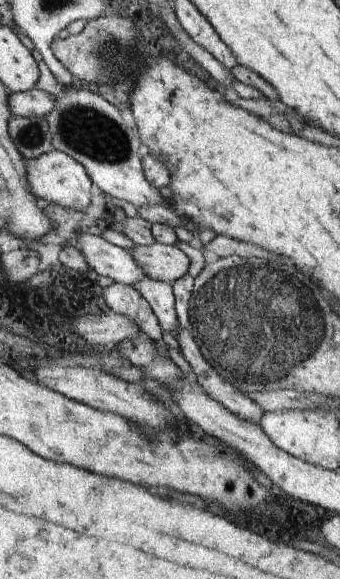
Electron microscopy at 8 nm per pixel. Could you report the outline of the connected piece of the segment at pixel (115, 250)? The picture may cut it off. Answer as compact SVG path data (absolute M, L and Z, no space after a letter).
M80 233L74 246L98 275L109 276L116 283L134 286L147 277L128 251L111 244L100 235Z

